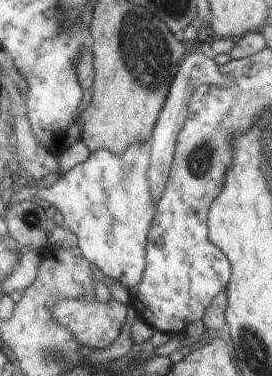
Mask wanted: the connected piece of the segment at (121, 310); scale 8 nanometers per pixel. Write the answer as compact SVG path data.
M95 297L93 299L76 298L56 304L53 307L53 316L74 334L81 345L87 345L92 349L102 349L116 344L120 329L126 323L127 309L128 305L115 299L110 303L102 303Z

